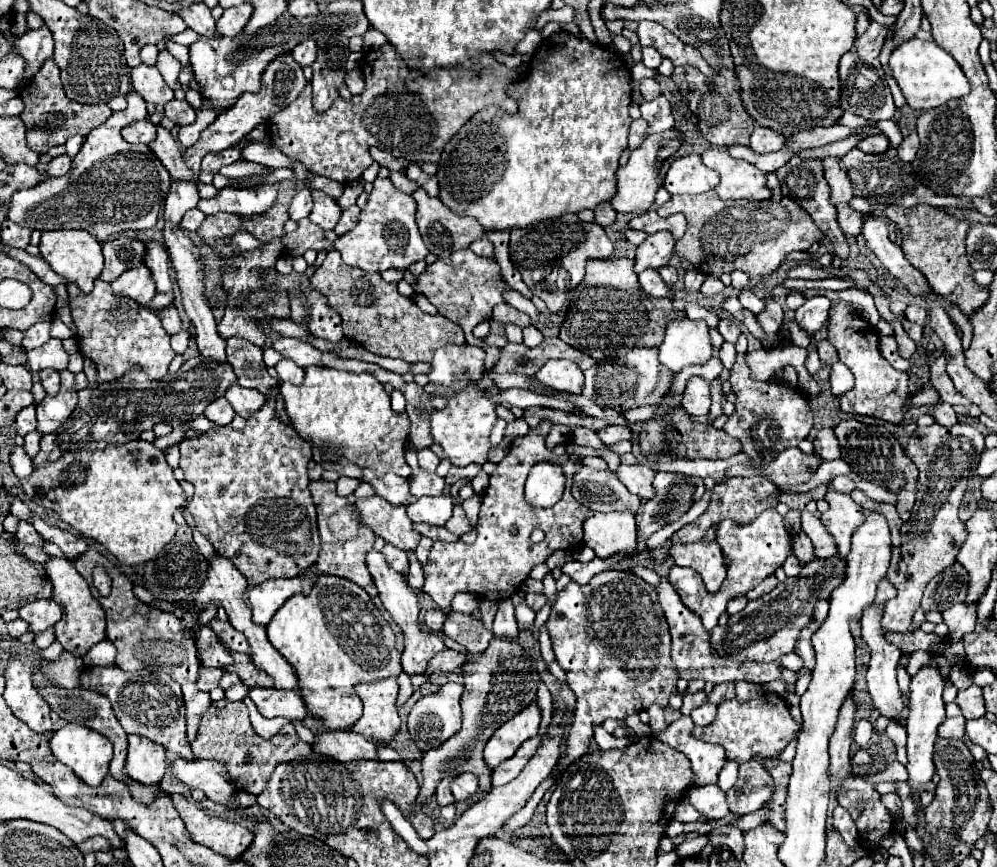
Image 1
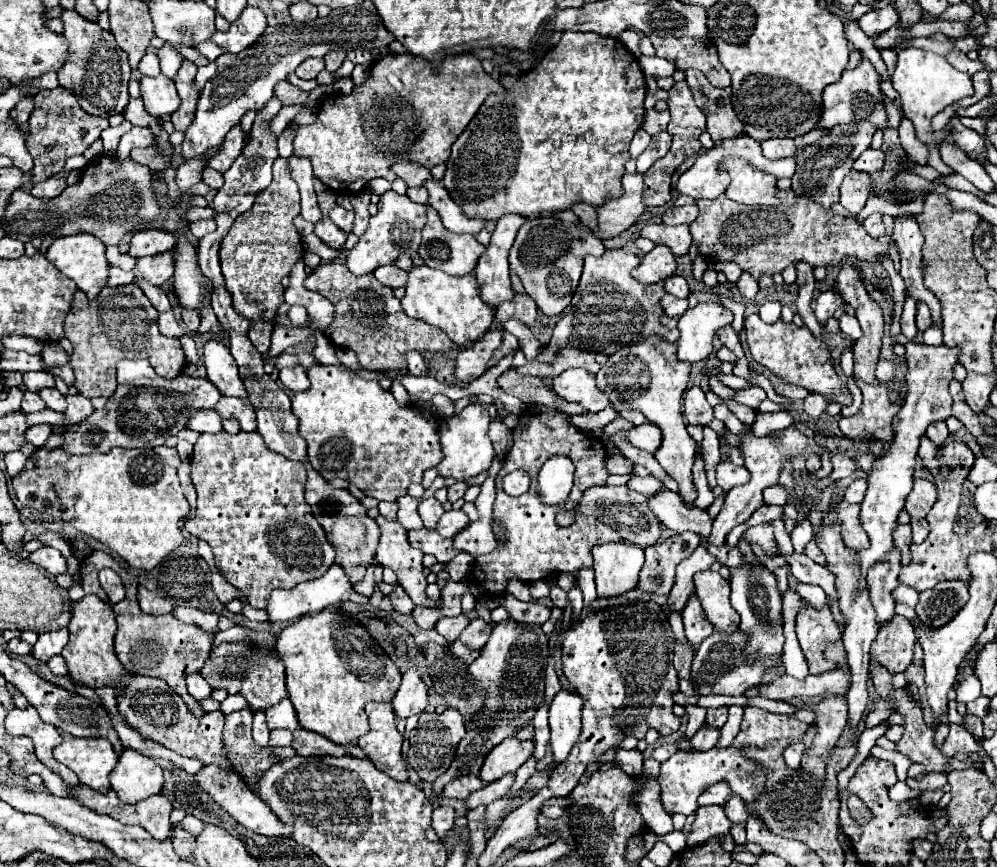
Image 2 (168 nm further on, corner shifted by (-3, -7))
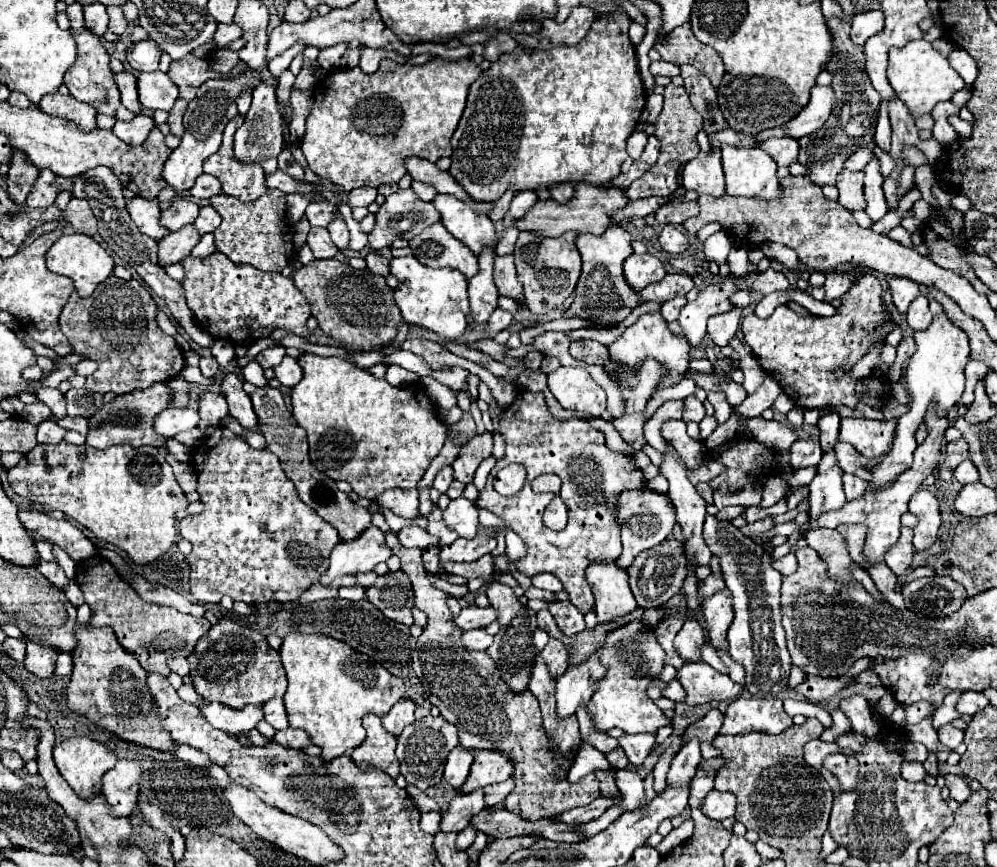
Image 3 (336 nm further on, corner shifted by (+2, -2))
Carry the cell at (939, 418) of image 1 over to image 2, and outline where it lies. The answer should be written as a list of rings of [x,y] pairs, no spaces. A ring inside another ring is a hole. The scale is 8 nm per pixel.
[[[932,422],[930,426],[928,426],[928,430],[926,430],[926,436],[936,444],[936,446],[942,446],[944,442],[946,442],[946,438],[950,436],[950,432],[948,432],[948,428],[946,428],[946,422]]]

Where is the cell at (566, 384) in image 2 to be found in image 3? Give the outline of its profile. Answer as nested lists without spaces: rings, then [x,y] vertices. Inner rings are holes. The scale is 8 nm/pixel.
[[[559,367],[549,373],[549,391],[563,409],[601,415],[605,411],[605,391],[583,367]]]

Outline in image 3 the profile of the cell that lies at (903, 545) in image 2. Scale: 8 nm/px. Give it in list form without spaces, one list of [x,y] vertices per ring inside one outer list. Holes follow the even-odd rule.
[[[901,527],[899,541],[885,555],[885,563],[895,575],[903,575],[913,563],[915,549],[913,549],[911,541],[913,541],[913,529],[911,527]]]

